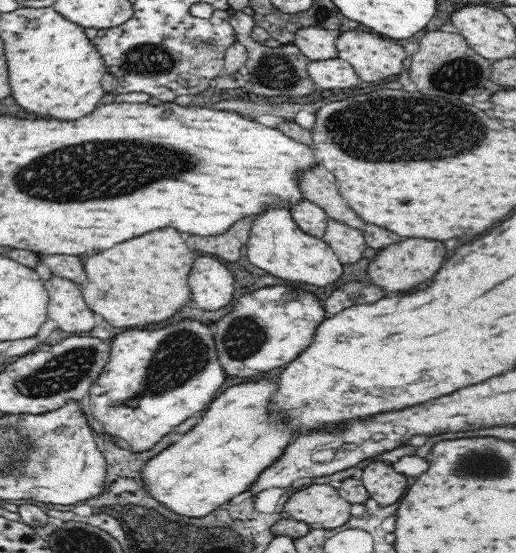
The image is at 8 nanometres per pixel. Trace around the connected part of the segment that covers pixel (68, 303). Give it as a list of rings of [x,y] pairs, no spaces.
[[[52,275],[45,282],[45,288],[49,296],[48,318],[57,321],[59,329],[67,335],[79,335],[95,327],[95,316],[83,299],[81,285]]]

